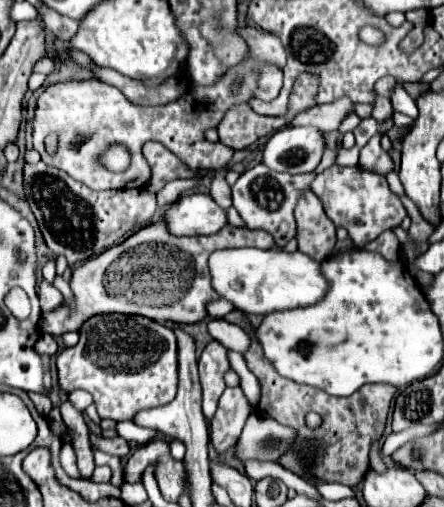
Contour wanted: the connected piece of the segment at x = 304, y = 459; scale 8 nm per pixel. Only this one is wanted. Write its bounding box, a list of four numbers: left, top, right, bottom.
[224,310,396,488]

